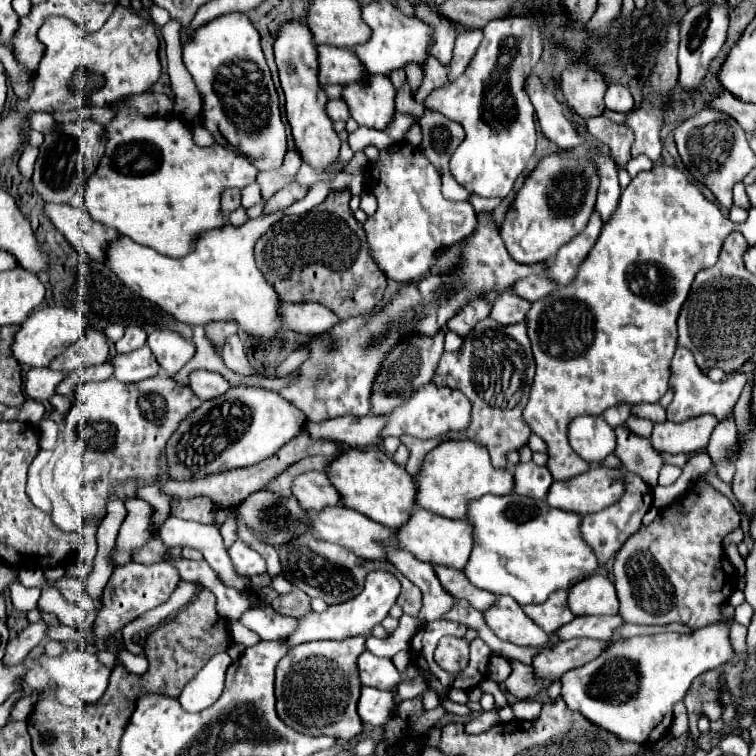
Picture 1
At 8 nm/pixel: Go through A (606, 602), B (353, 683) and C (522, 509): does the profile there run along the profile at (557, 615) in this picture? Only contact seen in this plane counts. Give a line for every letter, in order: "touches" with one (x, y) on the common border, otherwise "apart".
A: touches (567, 604)
B: apart
C: touches (547, 597)

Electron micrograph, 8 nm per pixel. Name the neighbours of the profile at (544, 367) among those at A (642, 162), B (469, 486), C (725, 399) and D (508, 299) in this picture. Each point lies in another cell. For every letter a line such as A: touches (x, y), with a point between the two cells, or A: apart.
A: touches (644, 170)
B: apart
C: touches (668, 368)
D: touches (527, 312)

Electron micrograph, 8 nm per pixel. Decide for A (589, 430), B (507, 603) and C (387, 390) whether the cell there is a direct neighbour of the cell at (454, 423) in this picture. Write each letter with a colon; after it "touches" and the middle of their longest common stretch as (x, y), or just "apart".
A: apart
B: apart
C: touches (409, 396)

